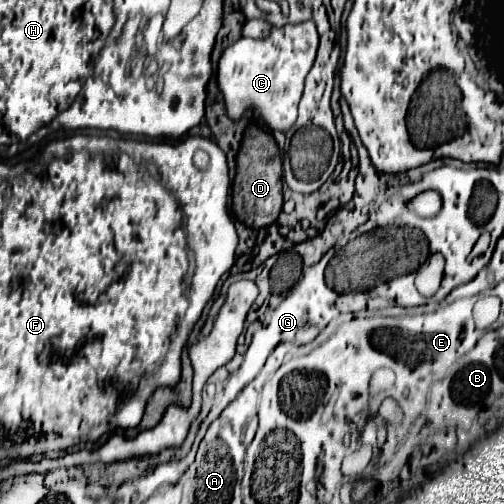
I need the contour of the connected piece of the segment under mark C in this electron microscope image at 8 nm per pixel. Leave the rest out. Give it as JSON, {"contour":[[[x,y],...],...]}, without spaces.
{"contour":[[[312,20],[301,24],[287,24],[283,28],[273,28],[264,40],[239,38],[235,44],[223,50],[217,62],[217,86],[225,100],[225,112],[231,122],[239,122],[245,116],[257,114],[261,124],[269,132],[287,132],[297,120],[297,106],[303,94],[305,76],[309,74],[319,46],[319,35]]]}

